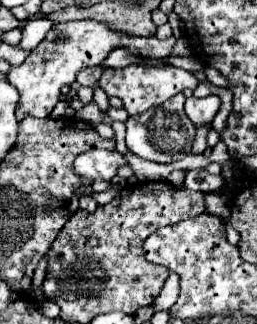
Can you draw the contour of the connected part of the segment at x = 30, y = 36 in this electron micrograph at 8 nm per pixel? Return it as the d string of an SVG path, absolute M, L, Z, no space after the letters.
M48 19L29 20L23 28L23 38L19 46L23 50L33 50L43 40L47 32L52 28L53 23Z

